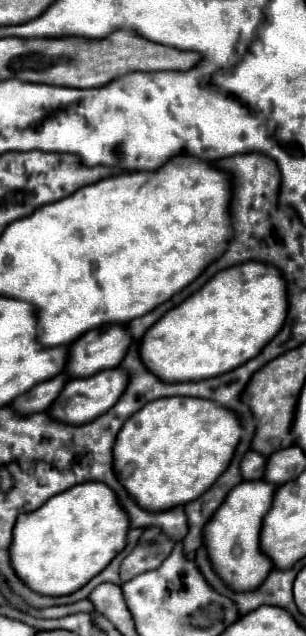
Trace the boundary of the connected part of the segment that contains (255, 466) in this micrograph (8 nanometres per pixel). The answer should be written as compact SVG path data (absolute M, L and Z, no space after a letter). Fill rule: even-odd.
M246 452L240 470L244 480L260 480L264 476L264 464L266 464L266 456L260 456L260 452Z

